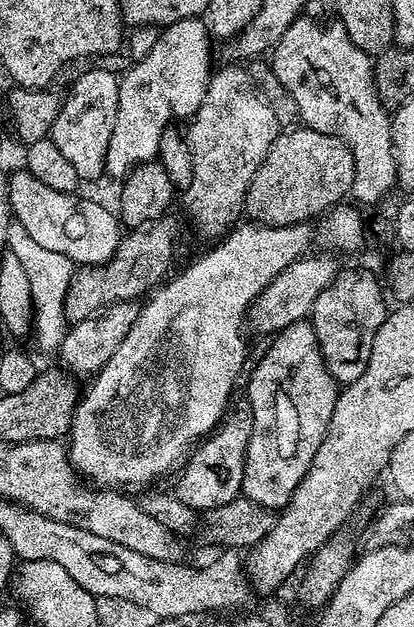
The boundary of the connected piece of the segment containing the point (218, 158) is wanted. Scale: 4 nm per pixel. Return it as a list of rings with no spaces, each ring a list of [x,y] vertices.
[[[242,65],[234,66],[238,67],[222,67],[219,71],[217,68],[211,74],[204,101],[189,120],[190,132],[186,135],[194,176],[186,187],[186,196],[182,203],[186,206],[186,215],[190,218],[191,225],[206,239],[217,240],[225,236],[239,222],[238,214],[243,214],[246,191],[250,188],[252,177],[256,177],[256,169],[260,169],[264,157],[268,157],[268,149],[280,133],[276,113],[272,113],[266,98],[252,81],[249,70]]]

